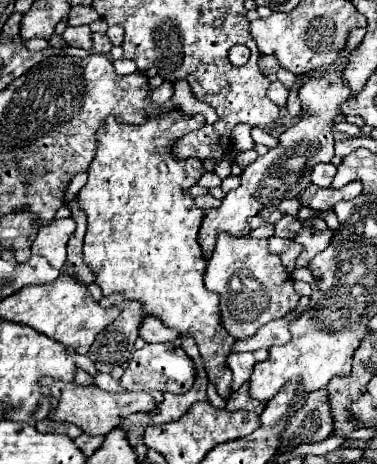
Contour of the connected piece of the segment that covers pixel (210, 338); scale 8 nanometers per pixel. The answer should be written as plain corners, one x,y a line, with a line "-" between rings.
168,112
160,116
150,116
146,124
122,124
112,116
98,130
98,150
90,164
88,182
78,192
78,204
88,216
88,230
84,236
84,262
96,274
96,284
102,288
104,296
120,294
124,300
136,300
142,304
144,312
162,320
164,326
176,330
180,338
192,336
198,344
202,360
206,362
208,380
216,386
220,398
232,394
232,372
226,368
226,358
236,342
228,336
226,328
220,326
220,296
208,292
202,278
206,272
204,250
198,244
198,230
204,218
204,210
194,206
188,188
204,174
200,160
174,160
170,156
172,144
206,124
204,116
184,116
178,112

